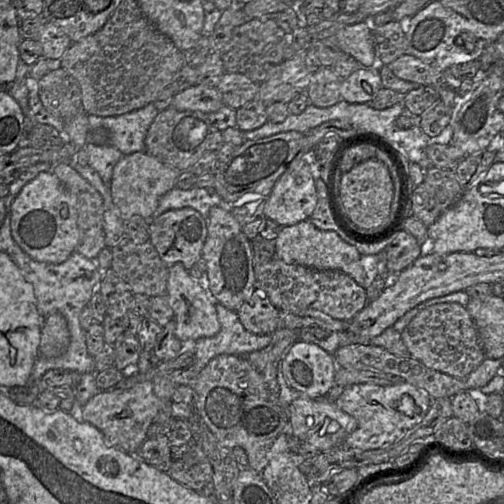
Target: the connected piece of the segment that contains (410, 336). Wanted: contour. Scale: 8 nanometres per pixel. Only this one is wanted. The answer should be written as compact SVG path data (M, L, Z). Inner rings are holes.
M446 302L422 309L401 332L410 357L428 368L464 379L486 358L477 328L466 307Z

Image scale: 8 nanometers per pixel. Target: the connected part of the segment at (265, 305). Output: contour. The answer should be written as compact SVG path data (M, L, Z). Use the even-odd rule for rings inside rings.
M259 287L236 313L243 327L253 334L272 334L278 329L279 310Z

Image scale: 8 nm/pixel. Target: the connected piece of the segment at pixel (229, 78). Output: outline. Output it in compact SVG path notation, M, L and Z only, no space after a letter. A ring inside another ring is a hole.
M225 72L217 89L222 94L224 105L237 110L258 98L260 84L242 74Z

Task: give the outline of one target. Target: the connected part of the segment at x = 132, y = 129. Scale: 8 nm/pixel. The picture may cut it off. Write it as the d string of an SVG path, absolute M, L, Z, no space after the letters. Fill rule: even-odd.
M154 103L118 116L88 115L90 130L104 128L109 133L109 145L123 155L145 150L148 128L159 113Z

